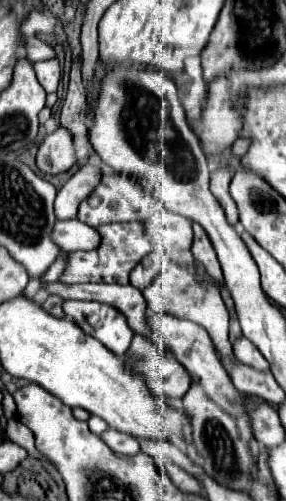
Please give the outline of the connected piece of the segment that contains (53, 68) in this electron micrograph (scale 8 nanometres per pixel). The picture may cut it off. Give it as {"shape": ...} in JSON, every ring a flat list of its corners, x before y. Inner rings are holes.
{"shape":[[57,58,35,62,33,68,35,68,37,80,45,88,45,92,55,92,59,86,59,78,61,78,61,66,59,66]]}

